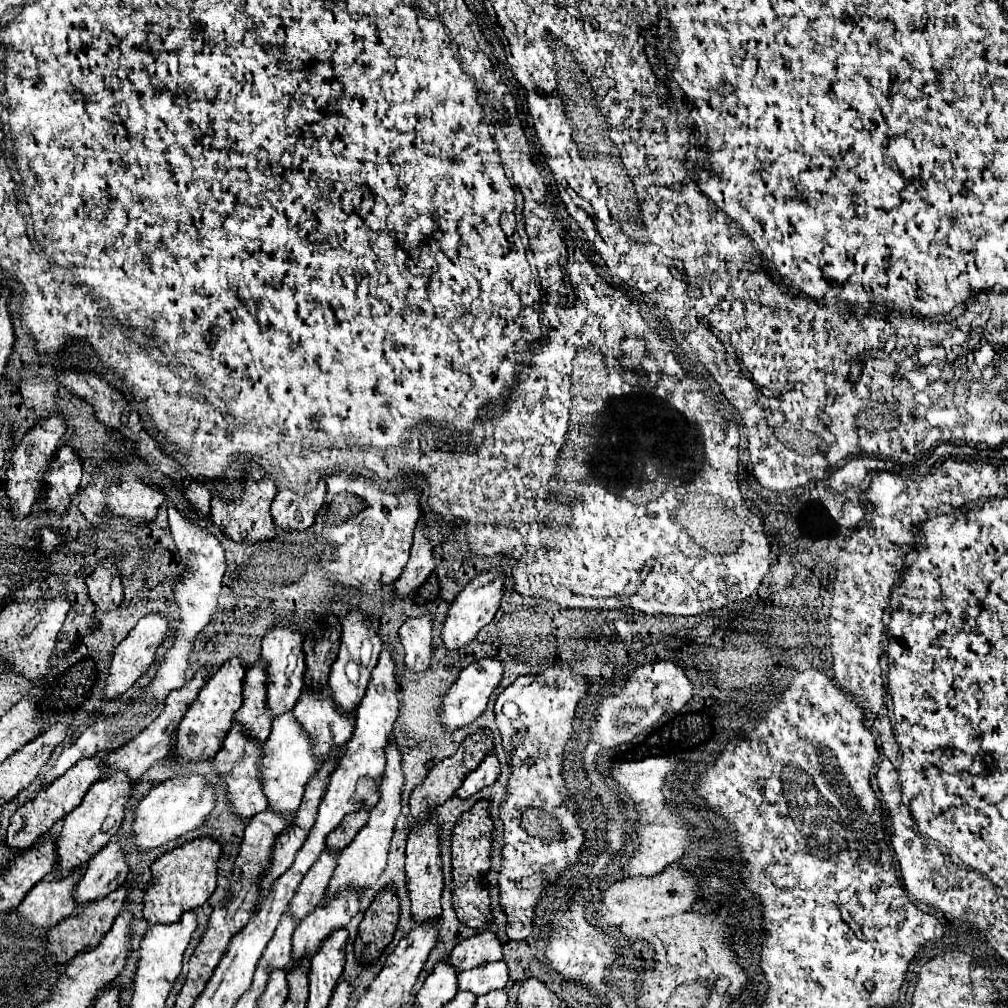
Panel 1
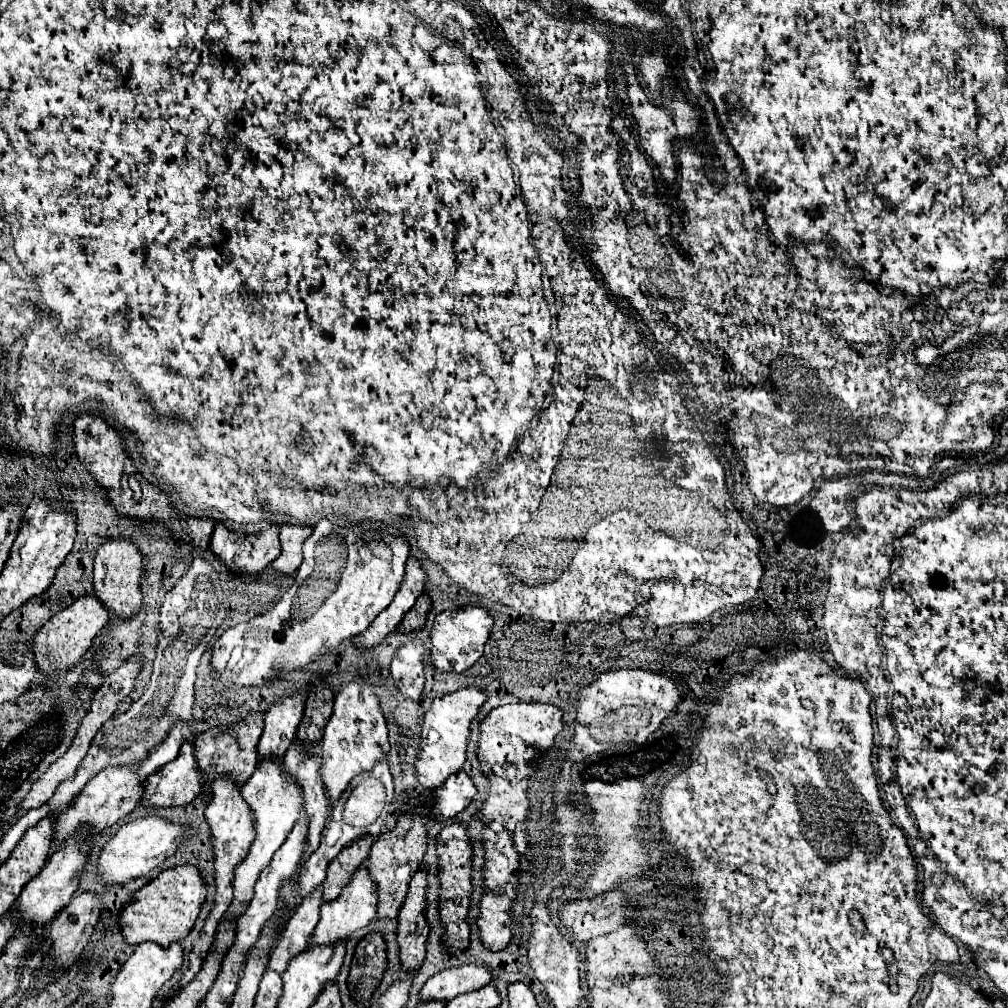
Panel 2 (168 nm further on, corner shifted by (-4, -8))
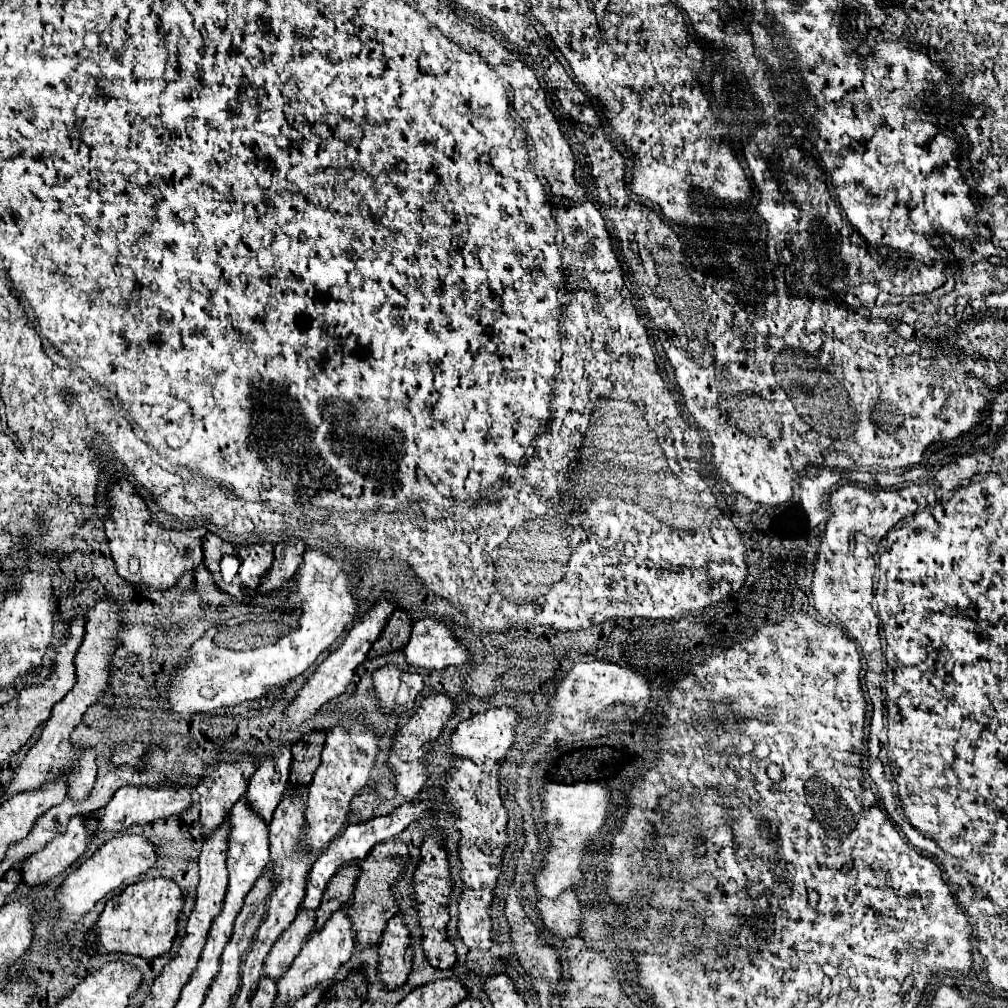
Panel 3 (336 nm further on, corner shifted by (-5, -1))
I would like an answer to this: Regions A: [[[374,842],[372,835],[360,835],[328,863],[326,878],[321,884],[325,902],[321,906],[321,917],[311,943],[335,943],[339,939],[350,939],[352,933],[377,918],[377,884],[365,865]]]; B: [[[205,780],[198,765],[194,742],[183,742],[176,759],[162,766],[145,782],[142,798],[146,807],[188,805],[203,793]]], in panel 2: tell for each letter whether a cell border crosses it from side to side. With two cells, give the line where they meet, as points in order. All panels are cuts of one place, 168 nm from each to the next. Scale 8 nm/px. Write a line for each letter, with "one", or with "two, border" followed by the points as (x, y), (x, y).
A: two, border (364, 863), (350, 875), (335, 898), (325, 901)
B: one

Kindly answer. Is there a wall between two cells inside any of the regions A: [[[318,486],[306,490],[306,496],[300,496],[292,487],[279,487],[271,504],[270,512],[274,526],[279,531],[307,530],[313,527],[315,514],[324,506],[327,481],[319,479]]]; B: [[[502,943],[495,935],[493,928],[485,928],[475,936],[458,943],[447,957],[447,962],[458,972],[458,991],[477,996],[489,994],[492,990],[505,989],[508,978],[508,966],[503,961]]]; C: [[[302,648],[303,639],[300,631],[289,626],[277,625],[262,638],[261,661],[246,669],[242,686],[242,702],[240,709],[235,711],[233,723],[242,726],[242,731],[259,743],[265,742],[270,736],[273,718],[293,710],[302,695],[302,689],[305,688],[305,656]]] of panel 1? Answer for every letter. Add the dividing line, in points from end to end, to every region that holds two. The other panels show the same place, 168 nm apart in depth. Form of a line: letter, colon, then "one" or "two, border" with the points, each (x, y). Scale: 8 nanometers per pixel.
A: one
B: two, border (502, 960), (482, 963), (470, 969), (463, 969), (458, 973)
C: two, border (262, 660), (266, 674), (264, 698), (267, 708), (273, 717)

